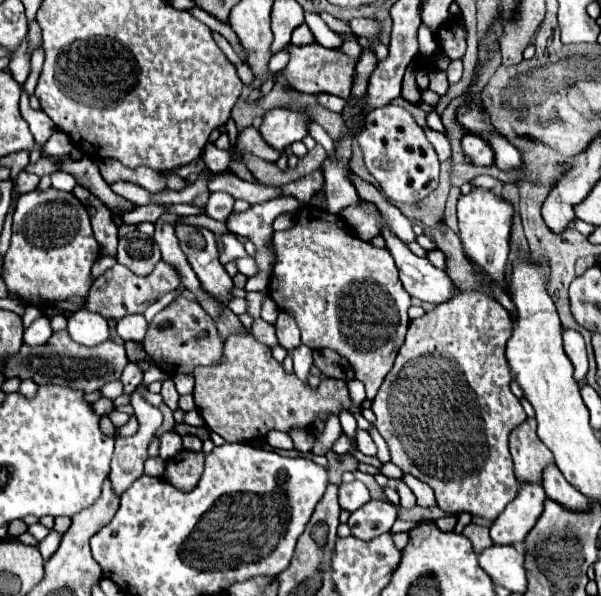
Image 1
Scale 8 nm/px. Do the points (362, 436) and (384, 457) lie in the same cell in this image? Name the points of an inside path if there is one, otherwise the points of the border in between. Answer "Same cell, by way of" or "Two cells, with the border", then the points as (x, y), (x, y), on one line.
Two cells, with the border (368, 431), (377, 447), (376, 457)

